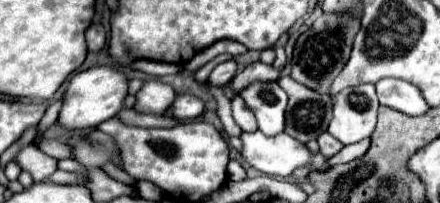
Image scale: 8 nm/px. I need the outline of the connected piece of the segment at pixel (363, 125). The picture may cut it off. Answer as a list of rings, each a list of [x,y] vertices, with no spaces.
[[[357,85],[333,95],[333,119],[329,133],[343,145],[369,137],[377,123],[375,85]]]

